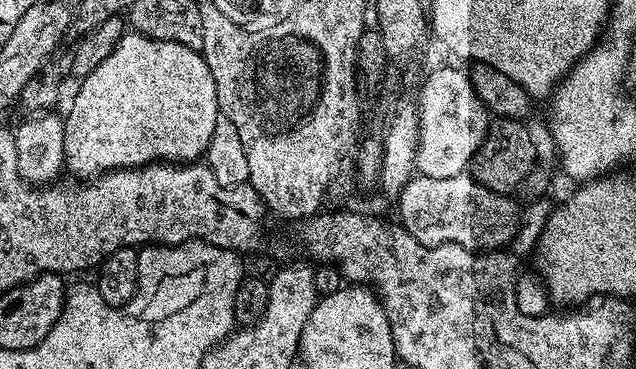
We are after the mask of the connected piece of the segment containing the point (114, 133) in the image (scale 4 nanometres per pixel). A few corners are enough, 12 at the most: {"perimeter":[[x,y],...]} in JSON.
{"perimeter":[[125,34],[65,112],[66,171],[195,162],[221,115],[196,49]]}

